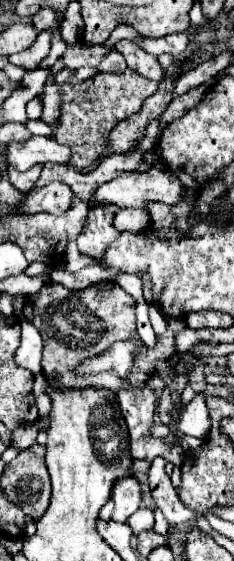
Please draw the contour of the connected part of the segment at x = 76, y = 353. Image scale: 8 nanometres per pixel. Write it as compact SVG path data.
M104 282L90 286L80 292L66 290L62 284L46 284L40 292L26 296L24 316L32 322L44 338L44 356L42 356L42 374L50 380L52 386L60 390L74 388L96 388L96 380L80 378L74 374L74 368L90 356L96 356L96 344L104 352L116 340L132 338L136 330L134 318L134 298L124 292L114 282Z

